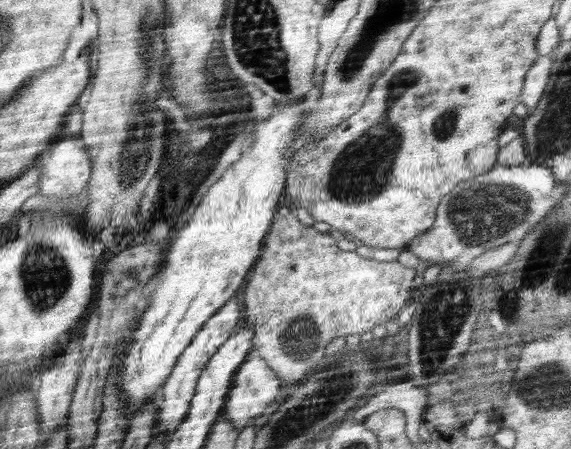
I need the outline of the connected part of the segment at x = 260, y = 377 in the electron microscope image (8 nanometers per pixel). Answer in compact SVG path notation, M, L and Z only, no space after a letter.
M249 356L236 371L234 375L233 386L228 392L225 409L222 413L224 417L228 417L228 421L232 425L236 425L236 429L242 431L248 424L254 421L254 417L262 415L268 407L272 407L272 403L278 397L280 391L280 379L276 377L275 370L273 370L264 358L258 356Z

